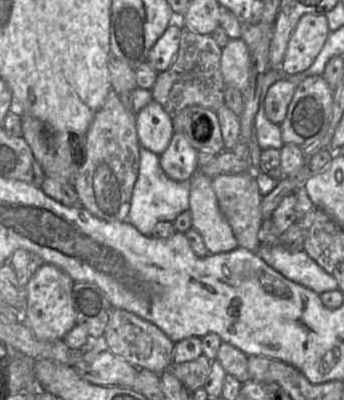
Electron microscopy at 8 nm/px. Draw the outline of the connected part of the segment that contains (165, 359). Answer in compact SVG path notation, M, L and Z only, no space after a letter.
M111 308L102 345L138 369L160 374L171 364L174 342L155 324L120 308Z

